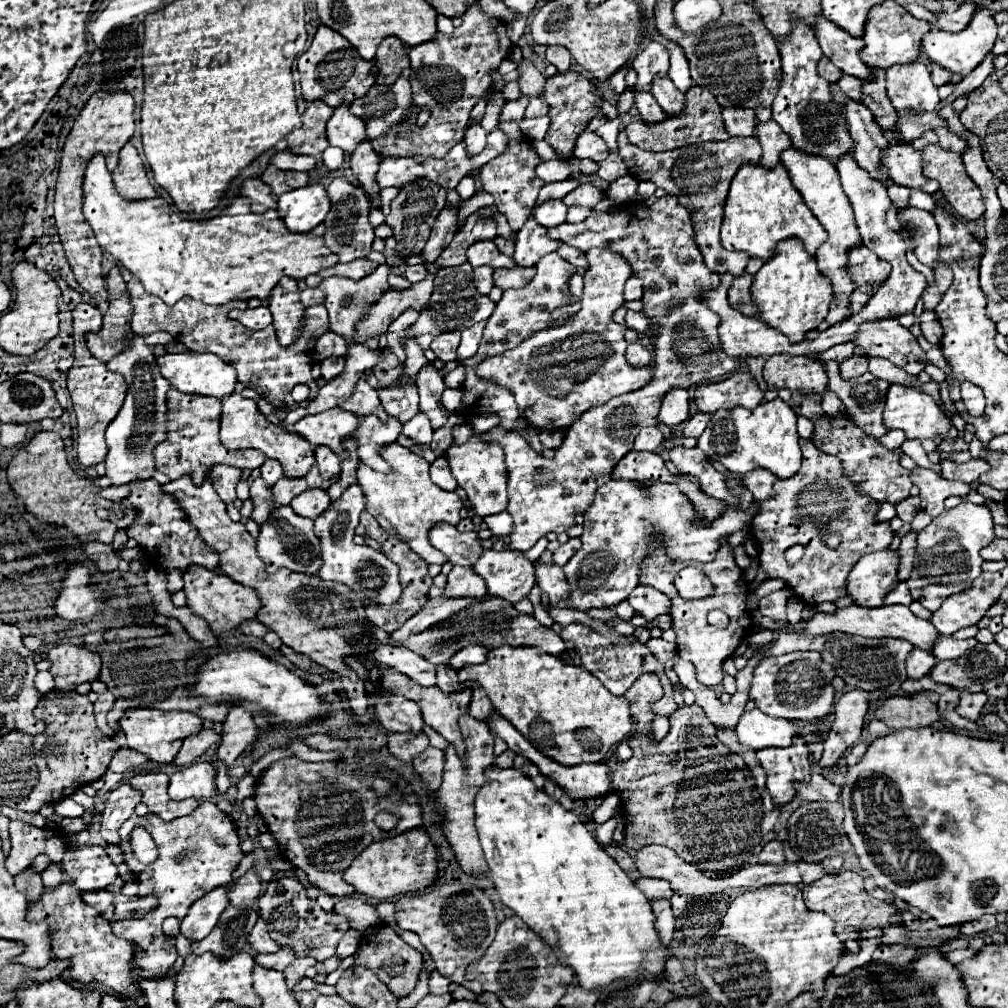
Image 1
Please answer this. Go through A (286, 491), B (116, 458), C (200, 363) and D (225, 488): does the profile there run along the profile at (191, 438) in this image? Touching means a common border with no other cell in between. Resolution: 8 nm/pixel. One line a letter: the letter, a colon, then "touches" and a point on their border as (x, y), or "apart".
A: apart
B: touches (167, 428)
C: touches (195, 393)
D: touches (226, 465)

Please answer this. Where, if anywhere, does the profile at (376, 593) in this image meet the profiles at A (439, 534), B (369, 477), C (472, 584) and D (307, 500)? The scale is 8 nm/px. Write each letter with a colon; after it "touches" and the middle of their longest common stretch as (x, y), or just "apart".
A: apart
B: touches (363, 494)
C: apart
D: touches (322, 512)

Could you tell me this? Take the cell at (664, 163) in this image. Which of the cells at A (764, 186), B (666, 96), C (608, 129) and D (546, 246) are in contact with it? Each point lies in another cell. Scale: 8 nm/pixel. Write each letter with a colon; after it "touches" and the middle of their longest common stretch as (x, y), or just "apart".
A: touches (723, 212)
B: apart
C: touches (617, 143)
D: apart

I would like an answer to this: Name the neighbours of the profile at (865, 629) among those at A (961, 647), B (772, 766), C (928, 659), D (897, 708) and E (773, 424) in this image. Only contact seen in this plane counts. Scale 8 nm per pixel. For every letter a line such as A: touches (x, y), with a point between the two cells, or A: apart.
A: touches (934, 643)
B: apart
C: touches (921, 649)
D: apart
E: apart

